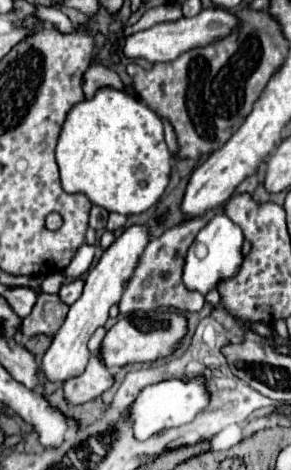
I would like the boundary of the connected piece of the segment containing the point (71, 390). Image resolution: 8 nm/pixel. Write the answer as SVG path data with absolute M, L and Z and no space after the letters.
M100 351L96 355L90 357L84 373L80 373L78 377L72 377L64 383L64 395L68 399L68 403L80 405L86 401L96 399L98 395L102 395L106 389L110 389L114 383L114 375L108 371L108 367L102 361Z

